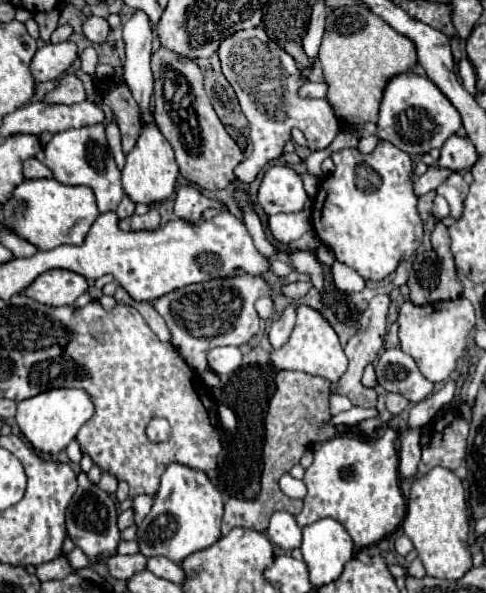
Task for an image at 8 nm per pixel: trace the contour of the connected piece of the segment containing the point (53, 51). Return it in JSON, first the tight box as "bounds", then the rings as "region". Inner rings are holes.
{"bounds":[30,42,78,82],"region":[[[60,42],[60,44],[46,44],[38,48],[32,58],[30,72],[36,82],[48,82],[60,78],[70,64],[78,58],[74,42]]]}

